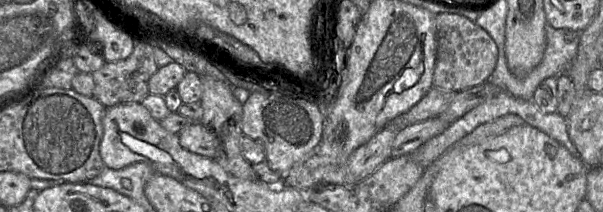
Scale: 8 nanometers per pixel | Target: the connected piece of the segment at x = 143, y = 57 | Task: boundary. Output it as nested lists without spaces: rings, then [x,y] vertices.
[[[134,38],[134,41],[135,46],[129,57],[120,61],[106,62],[99,70],[91,73],[95,83],[93,97],[106,108],[122,103],[142,103],[149,94],[149,79],[158,69],[153,46],[139,38]]]

